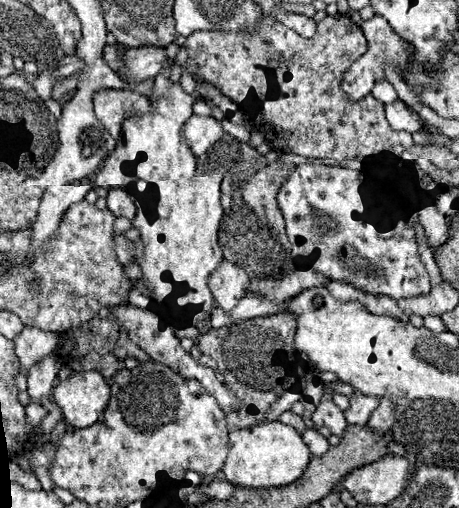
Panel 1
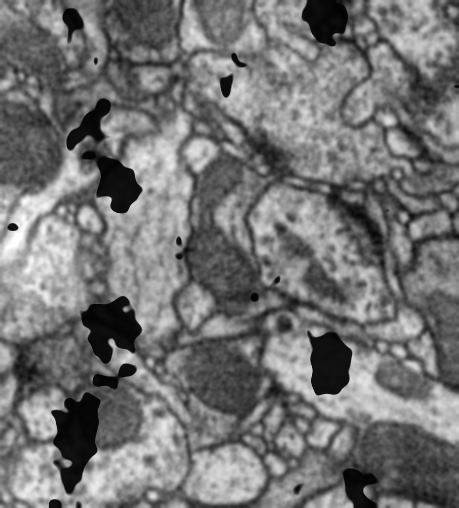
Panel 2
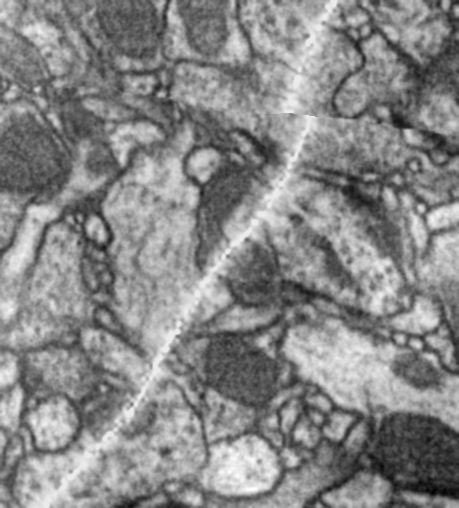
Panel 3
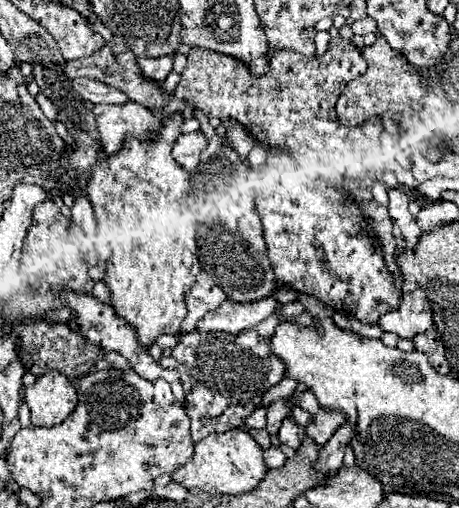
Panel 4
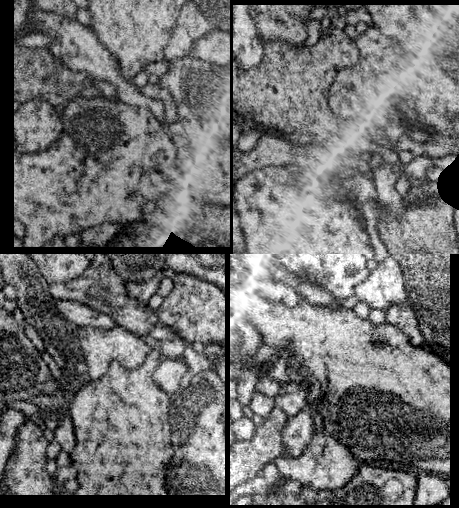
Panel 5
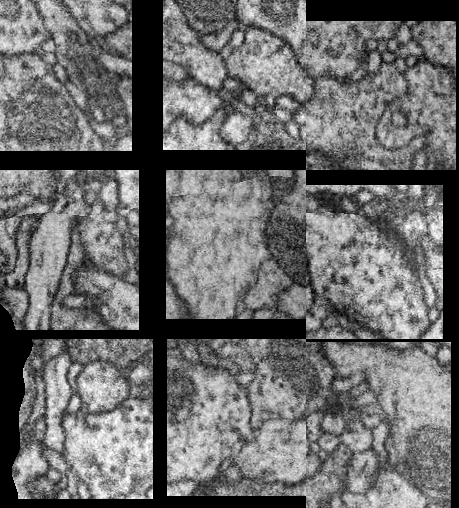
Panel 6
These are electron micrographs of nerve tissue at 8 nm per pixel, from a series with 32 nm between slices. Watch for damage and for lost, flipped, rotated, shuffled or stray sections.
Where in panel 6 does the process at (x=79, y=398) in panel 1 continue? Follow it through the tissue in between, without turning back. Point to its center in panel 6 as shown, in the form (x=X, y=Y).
(x=103, y=388)

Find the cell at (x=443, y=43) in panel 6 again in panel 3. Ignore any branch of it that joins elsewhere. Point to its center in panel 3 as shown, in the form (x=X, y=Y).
(x=400, y=11)

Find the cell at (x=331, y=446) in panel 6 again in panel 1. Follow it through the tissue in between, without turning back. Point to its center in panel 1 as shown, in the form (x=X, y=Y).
(x=329, y=415)

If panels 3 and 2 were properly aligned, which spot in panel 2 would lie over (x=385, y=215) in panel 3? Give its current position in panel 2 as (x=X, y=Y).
(x=368, y=223)

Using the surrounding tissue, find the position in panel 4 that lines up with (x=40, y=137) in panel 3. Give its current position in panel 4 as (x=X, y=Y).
(x=28, y=118)

